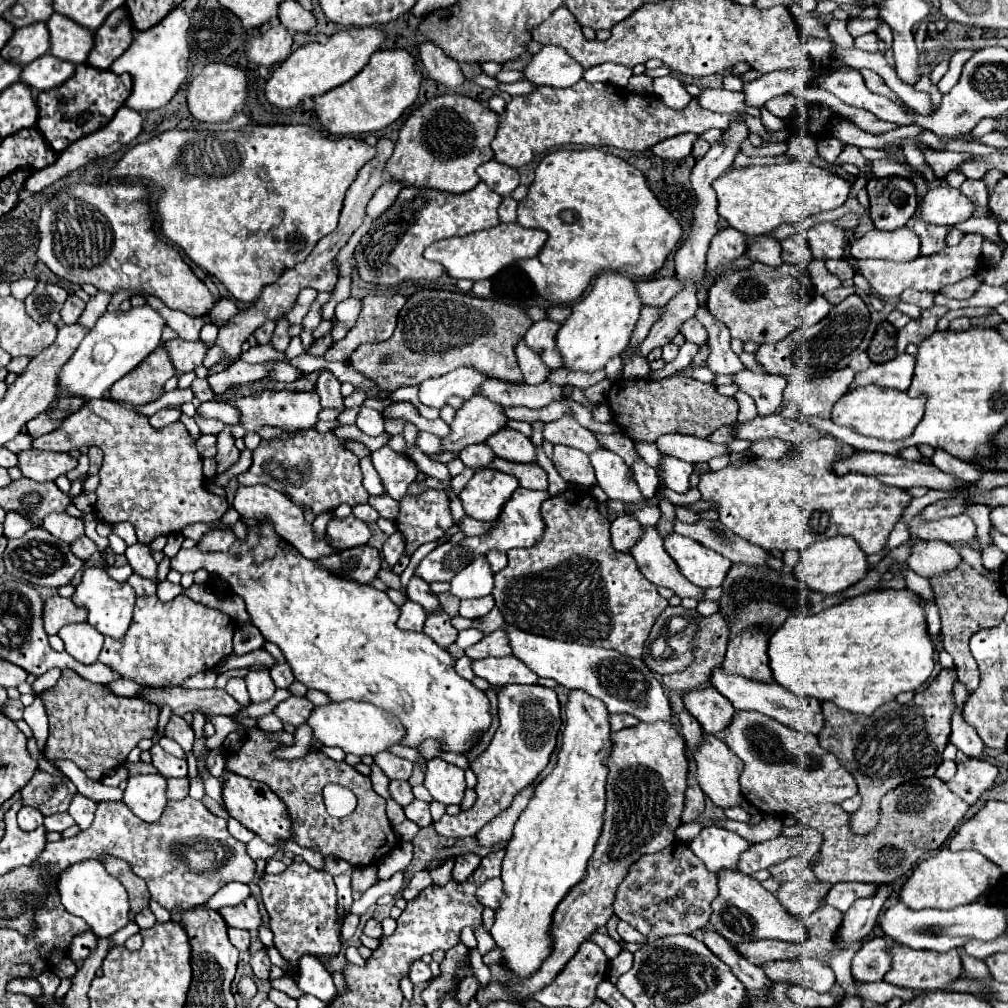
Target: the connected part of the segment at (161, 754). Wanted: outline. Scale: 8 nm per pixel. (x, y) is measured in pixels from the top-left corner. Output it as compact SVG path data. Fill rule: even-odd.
M153 745L149 751L153 757L153 765L159 773L163 773L165 777L187 777L187 761L185 759L167 755L159 745Z

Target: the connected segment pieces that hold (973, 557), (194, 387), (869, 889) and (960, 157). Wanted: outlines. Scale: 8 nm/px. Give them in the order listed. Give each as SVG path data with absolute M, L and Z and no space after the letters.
M959 549L961 551L961 555L963 555L963 561L965 563L969 563L977 573L981 573L983 577L987 577L991 571L989 569L985 569L985 565L983 565L983 561L981 561L981 553L979 551L975 551L975 549Z
M195 379L195 381L191 383L191 391L193 391L193 395L195 395L197 399L201 399L201 401L213 401L213 397L215 397L215 393L211 391L207 379Z
M837 883L829 889L825 903L839 909L839 911L847 911L855 901L863 899L863 897L871 897L877 891L877 885L867 885L867 883Z
M929 151L929 153L925 153L925 161L933 167L933 171L939 179L943 179L949 171L953 171L967 157L971 157L971 155L969 153L949 153L949 151L941 151L941 153Z

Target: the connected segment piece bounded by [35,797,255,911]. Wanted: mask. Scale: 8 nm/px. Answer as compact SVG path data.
M191 797L167 803L161 819L155 823L141 821L137 815L131 813L131 809L123 801L103 801L103 803L99 803L93 825L89 829L81 831L79 835L75 835L71 839L61 839L61 841L49 843L45 847L45 853L41 853L41 859L35 861L35 865L51 865L51 873L55 879L55 875L59 875L69 865L85 861L85 859L97 859L101 855L125 859L133 867L133 873L139 875L147 883L151 901L157 901L161 907L165 907L169 911L197 907L203 901L209 901L209 897L213 897L225 883L231 883L231 881L249 883L255 877L255 861L247 855L245 843L241 843L229 835L225 819L213 815L211 811L205 809L205 805L201 801L195 801Z

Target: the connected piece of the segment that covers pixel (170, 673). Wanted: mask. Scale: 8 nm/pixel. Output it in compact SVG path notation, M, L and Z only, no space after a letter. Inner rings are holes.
M157 595L141 597L135 603L133 621L125 633L125 641L105 637L99 661L123 679L131 679L147 687L175 687L201 671L215 669L229 653L233 641L233 619L227 613L197 603L185 595L169 603L161 603Z

